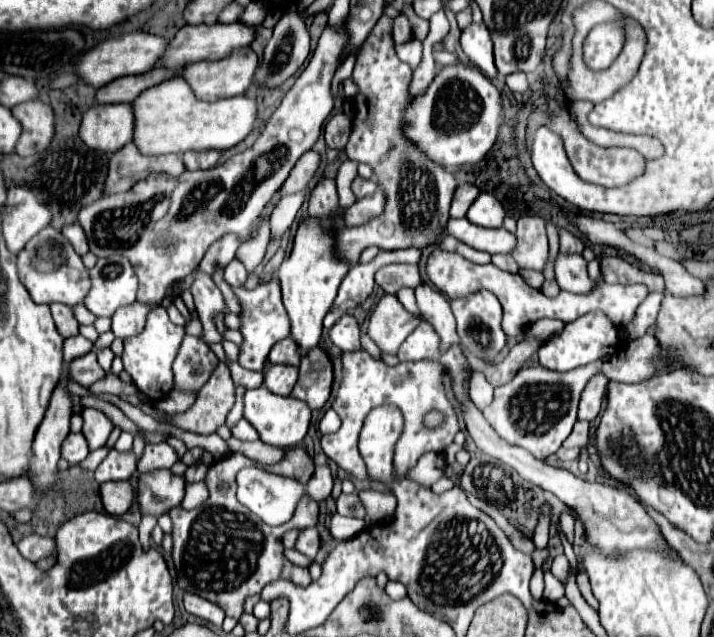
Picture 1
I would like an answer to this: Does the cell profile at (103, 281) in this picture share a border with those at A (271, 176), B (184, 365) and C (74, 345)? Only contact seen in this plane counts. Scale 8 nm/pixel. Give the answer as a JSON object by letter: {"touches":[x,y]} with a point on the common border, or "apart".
{"A":{"touches":[132,268]},"B":"apart","C":"apart"}

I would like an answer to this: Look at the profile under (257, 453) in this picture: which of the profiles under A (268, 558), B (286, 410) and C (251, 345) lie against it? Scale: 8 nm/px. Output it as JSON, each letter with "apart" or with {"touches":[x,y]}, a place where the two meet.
{"A":{"touches":[243,454]},"B":{"touches":[271,445]},"C":"apart"}

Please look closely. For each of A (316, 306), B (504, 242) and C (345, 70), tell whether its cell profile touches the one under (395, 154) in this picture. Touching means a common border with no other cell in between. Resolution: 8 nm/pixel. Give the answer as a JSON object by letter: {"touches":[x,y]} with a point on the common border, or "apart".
{"A":{"touches":[334,251]},"B":{"touches":[444,225]},"C":{"touches":[354,62]}}

